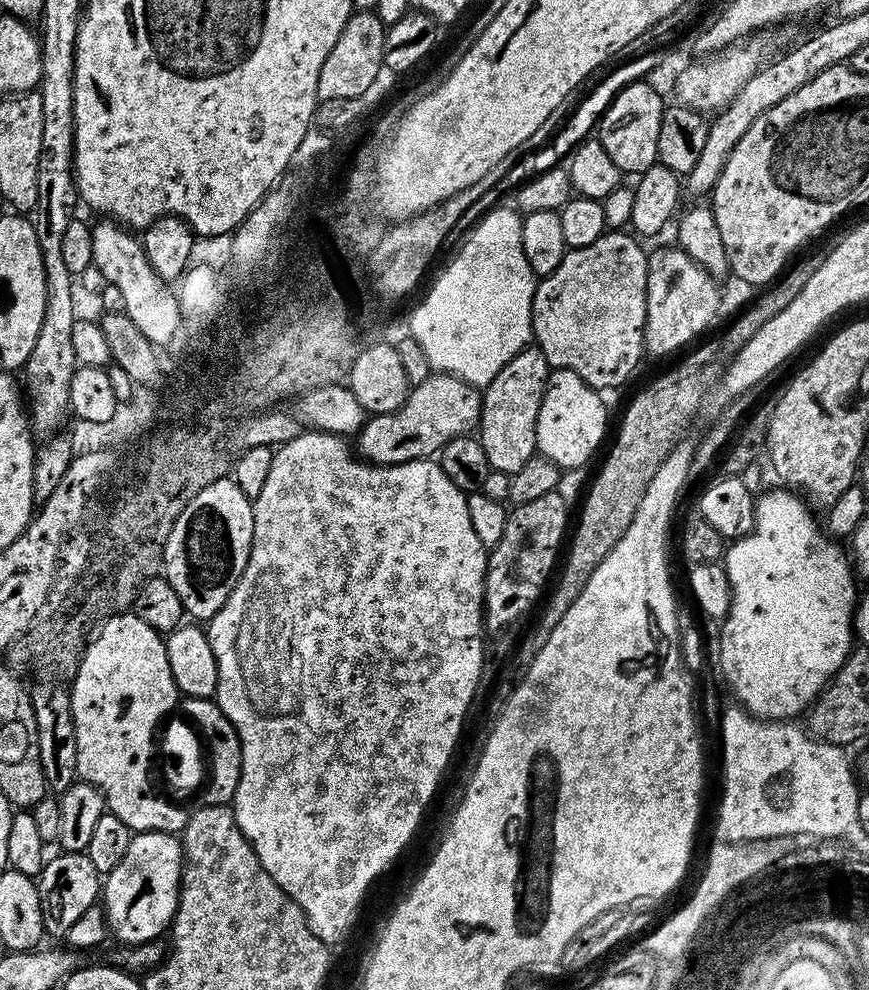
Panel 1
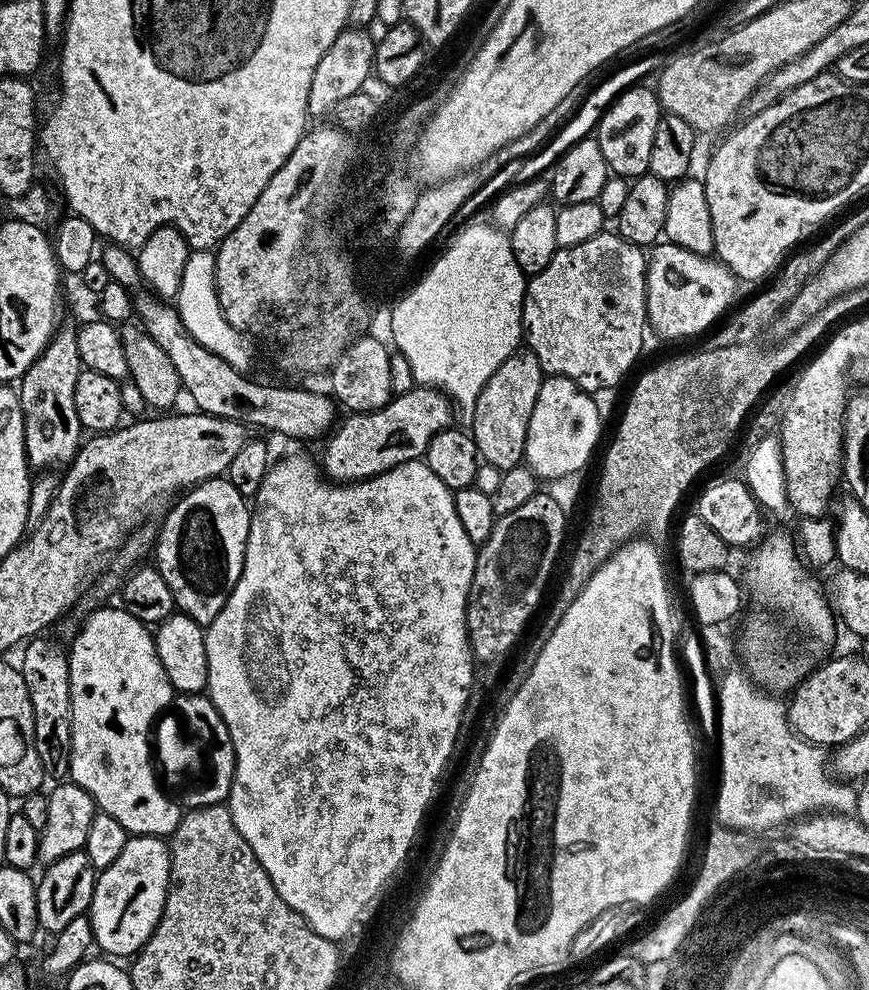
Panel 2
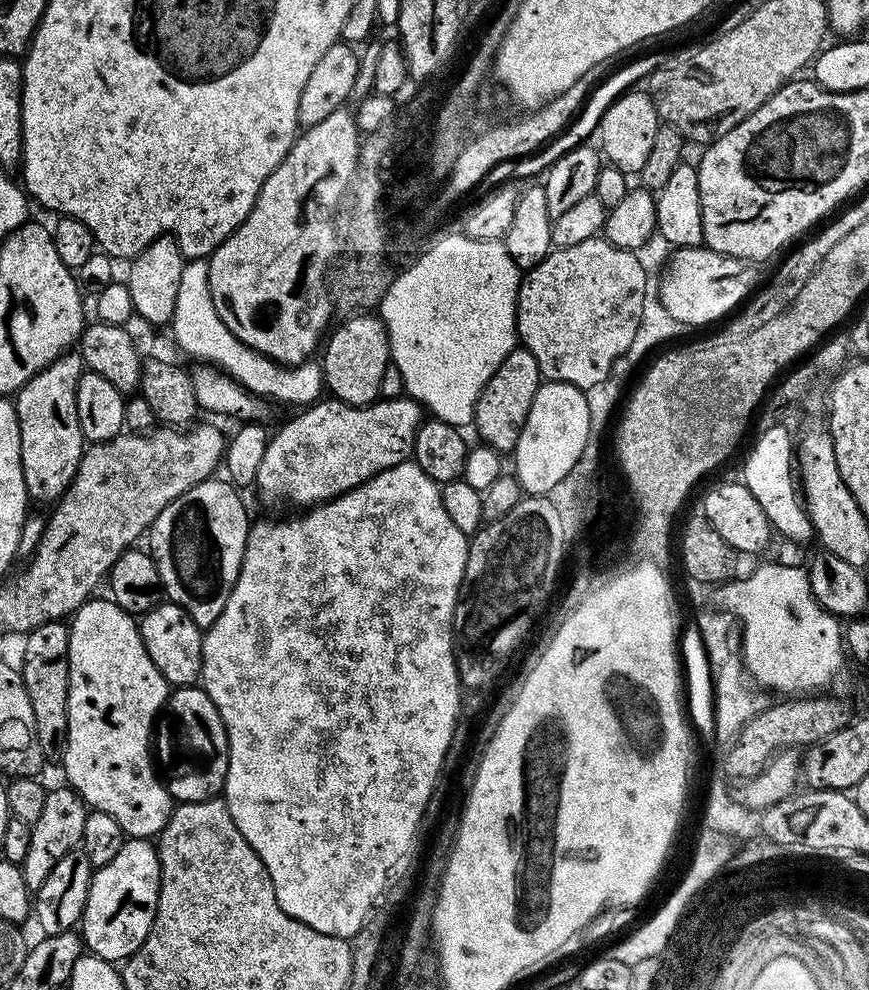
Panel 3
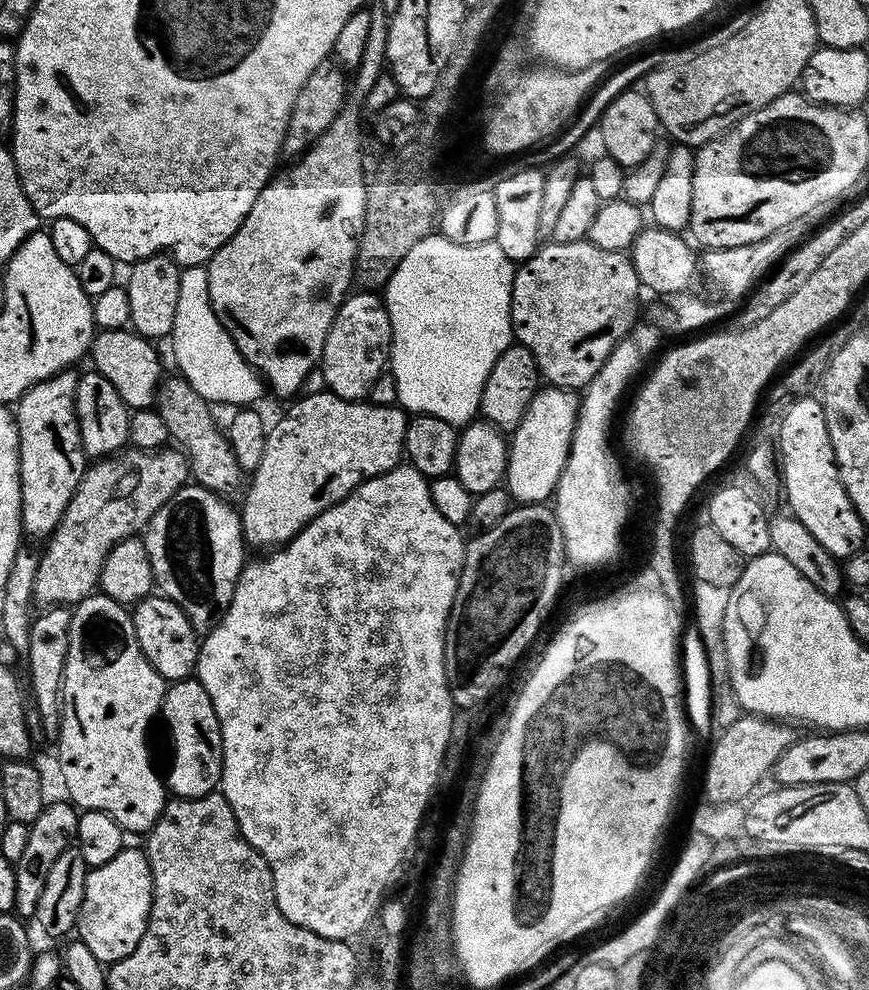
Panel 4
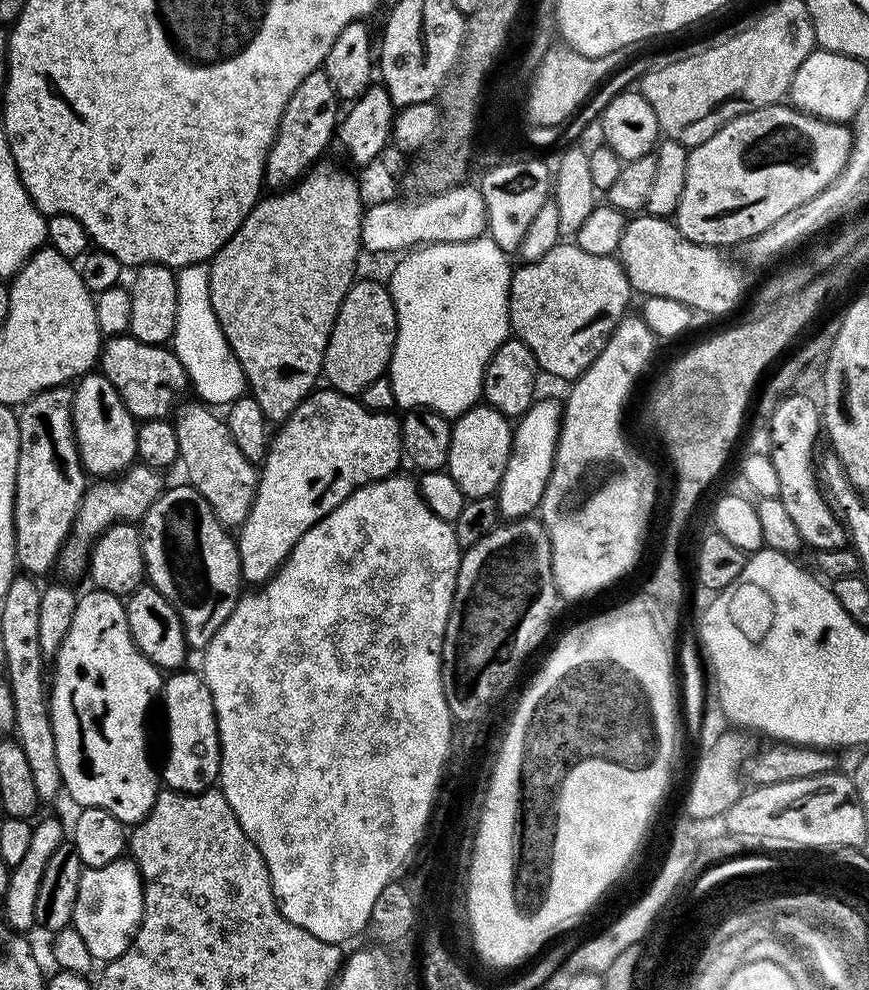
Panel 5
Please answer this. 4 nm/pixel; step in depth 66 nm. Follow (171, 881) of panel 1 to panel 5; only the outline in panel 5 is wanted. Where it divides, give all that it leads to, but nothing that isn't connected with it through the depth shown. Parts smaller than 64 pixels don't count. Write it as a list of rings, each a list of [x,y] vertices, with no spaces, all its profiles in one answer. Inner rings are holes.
[[[121,858],[110,862],[110,866],[81,871],[71,927],[82,934],[82,942],[86,942],[86,950],[90,950],[93,961],[107,962],[118,958],[130,946],[143,909],[144,883],[140,881],[140,872],[131,859]]]

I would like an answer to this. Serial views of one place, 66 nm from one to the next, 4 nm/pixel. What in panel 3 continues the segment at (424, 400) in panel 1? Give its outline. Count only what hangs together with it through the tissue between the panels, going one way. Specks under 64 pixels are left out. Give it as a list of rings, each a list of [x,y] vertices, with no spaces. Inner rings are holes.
[[[321,398],[297,412],[300,413],[293,420],[282,425],[277,432],[271,433],[266,454],[262,454],[262,467],[258,470],[255,487],[260,488],[261,498],[272,504],[279,500],[304,504],[300,506],[326,504],[362,482],[374,478],[382,470],[398,466],[411,457],[416,435],[420,433],[420,425],[426,416],[425,409],[411,398],[380,398],[370,404],[347,404],[335,398]]]

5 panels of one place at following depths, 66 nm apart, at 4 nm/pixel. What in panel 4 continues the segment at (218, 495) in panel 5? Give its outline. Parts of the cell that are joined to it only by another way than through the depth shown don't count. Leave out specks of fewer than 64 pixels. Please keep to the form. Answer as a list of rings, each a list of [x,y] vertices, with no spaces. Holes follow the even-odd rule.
[[[173,374],[169,380],[167,377],[156,389],[154,409],[165,422],[171,443],[187,456],[190,476],[195,483],[217,494],[229,494],[239,486],[242,473],[234,458],[234,450],[228,444],[227,435],[221,425],[220,428],[216,425],[208,401],[198,394],[198,390],[194,390],[194,386],[190,386],[190,382],[186,382],[179,374]]]

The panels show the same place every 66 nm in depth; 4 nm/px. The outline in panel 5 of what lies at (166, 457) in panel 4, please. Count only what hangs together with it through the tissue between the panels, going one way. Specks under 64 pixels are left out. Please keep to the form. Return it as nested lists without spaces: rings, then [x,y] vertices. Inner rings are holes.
[[[143,464],[133,465],[127,472],[113,478],[100,478],[96,484],[87,489],[82,502],[76,511],[73,520],[72,531],[60,551],[58,568],[68,576],[76,576],[83,573],[88,566],[88,553],[91,552],[97,536],[104,529],[115,524],[130,524],[143,521],[144,515],[150,510],[150,506],[164,491],[162,485],[163,476],[157,469]]]

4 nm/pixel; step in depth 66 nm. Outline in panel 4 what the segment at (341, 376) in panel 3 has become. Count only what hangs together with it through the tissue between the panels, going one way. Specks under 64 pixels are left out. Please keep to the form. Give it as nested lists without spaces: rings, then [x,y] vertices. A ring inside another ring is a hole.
[[[356,290],[345,299],[330,326],[330,334],[326,334],[326,346],[322,350],[318,370],[324,375],[327,391],[344,400],[364,400],[371,393],[374,382],[378,382],[378,378],[389,367],[391,354],[392,327],[388,307],[375,291]]]

